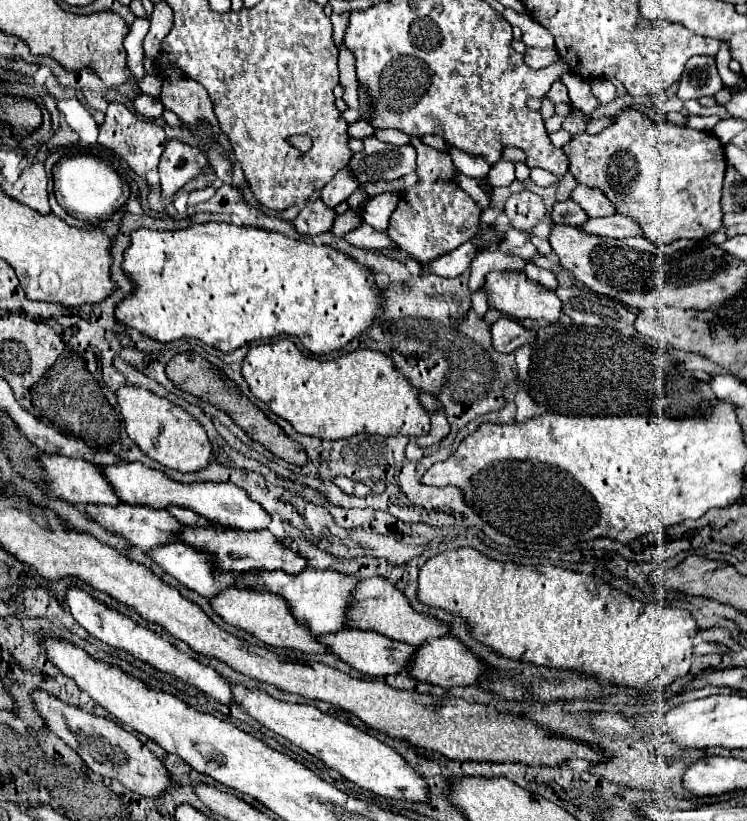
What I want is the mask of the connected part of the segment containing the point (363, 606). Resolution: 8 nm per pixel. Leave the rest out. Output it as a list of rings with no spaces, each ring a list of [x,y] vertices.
[[[370,577],[364,579],[358,589],[354,591],[354,607],[350,611],[350,627],[352,629],[374,629],[386,637],[392,637],[396,641],[404,641],[410,645],[426,645],[426,641],[434,641],[440,637],[448,637],[450,635],[450,625],[418,613],[412,609],[408,597],[394,587],[394,583],[386,577]]]

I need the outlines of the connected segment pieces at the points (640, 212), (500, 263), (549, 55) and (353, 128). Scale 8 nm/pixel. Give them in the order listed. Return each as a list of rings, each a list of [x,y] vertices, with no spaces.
[[[626,107],[620,115],[616,115],[616,119],[598,135],[574,135],[574,139],[562,147],[562,151],[568,157],[568,171],[574,175],[574,179],[586,187],[598,187],[606,193],[606,197],[618,207],[618,213],[622,215],[630,215],[634,217],[644,231],[644,237],[650,239],[654,245],[668,245],[676,239],[702,239],[714,231],[720,229],[722,225],[722,211],[720,211],[720,191],[722,191],[722,179],[724,179],[724,171],[726,171],[726,159],[724,159],[724,149],[720,145],[720,141],[716,139],[714,133],[706,133],[706,131],[696,131],[690,127],[678,127],[678,125],[670,125],[670,123],[654,123],[652,119],[648,119],[642,111]]]
[[[480,251],[470,267],[470,283],[468,289],[474,293],[484,285],[484,277],[492,271],[522,271],[526,265],[526,259],[516,257],[506,251]]]
[[[528,47],[526,53],[524,53],[524,61],[532,69],[544,69],[548,65],[554,65],[556,59],[558,59],[556,49],[536,49],[536,47]]]
[[[360,119],[360,121],[356,121],[356,123],[352,123],[352,125],[348,127],[348,133],[350,133],[350,137],[354,137],[354,139],[364,139],[364,137],[374,135],[376,129],[374,129],[366,119]]]

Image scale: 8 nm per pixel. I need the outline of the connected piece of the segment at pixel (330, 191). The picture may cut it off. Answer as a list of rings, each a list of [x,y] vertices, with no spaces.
[[[348,167],[340,169],[340,173],[336,173],[336,177],[332,177],[332,181],[322,189],[322,201],[330,207],[336,207],[338,203],[346,201],[356,189],[360,187],[360,183],[356,181],[356,177],[352,177],[352,173],[348,173]]]

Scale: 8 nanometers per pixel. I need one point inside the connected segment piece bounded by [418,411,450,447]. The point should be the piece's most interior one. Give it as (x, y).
(440, 428)

